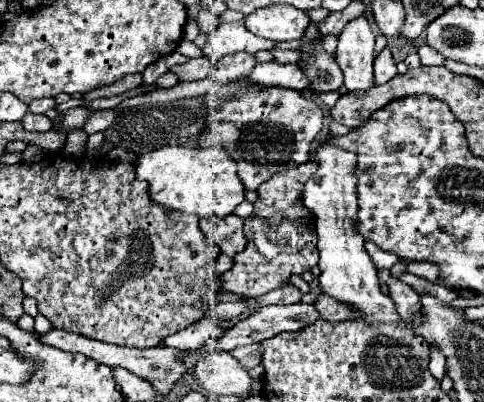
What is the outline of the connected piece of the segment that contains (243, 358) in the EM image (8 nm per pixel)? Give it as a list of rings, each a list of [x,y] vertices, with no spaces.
[[[255,344],[255,346],[239,346],[233,350],[233,356],[249,370],[257,364],[261,364],[261,348]]]

